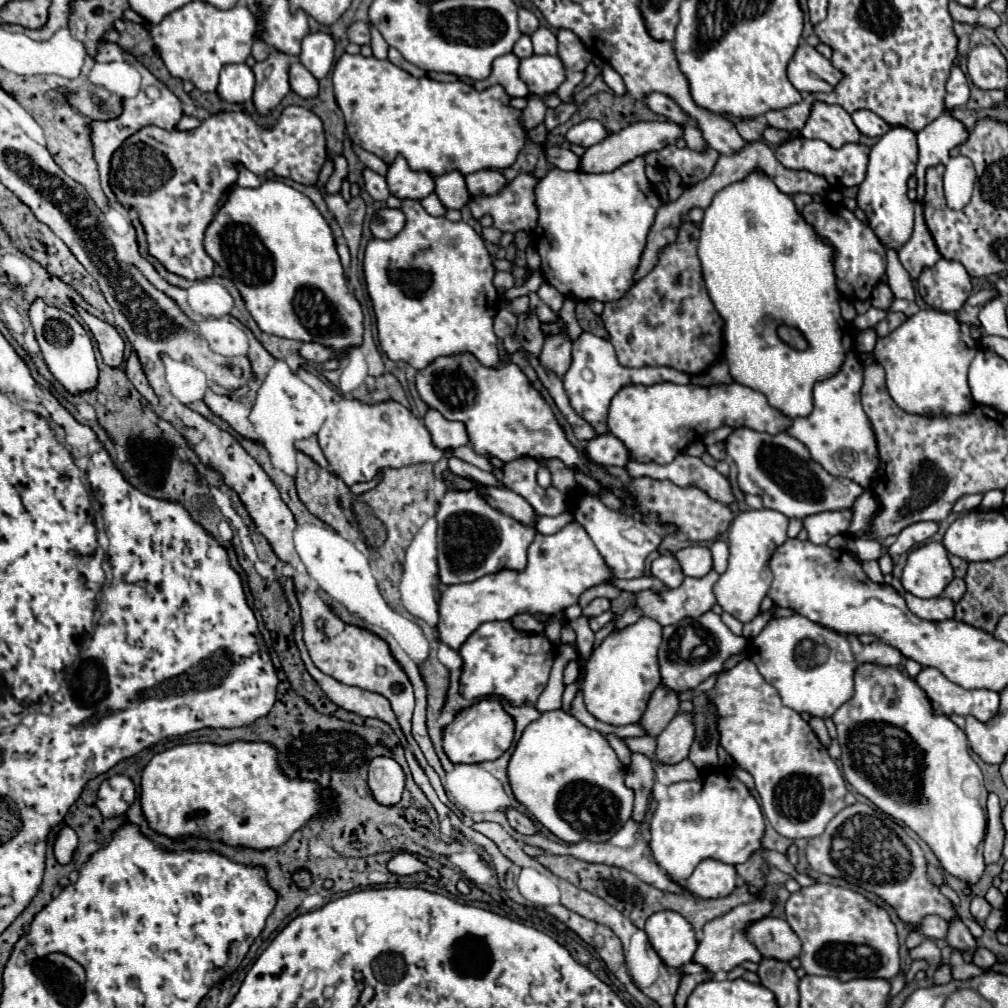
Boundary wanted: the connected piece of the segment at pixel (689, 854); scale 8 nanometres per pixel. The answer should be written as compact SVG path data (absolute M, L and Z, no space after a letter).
M712 768L700 772L698 780L668 786L668 796L658 802L652 816L650 834L658 866L672 880L686 880L706 858L732 866L746 862L762 846L764 816L750 790L732 772Z

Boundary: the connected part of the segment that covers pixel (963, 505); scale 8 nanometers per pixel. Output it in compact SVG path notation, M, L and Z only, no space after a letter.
M980 494L962 496L962 498L960 498L960 500L954 504L952 512L968 512L968 510L974 510L974 508L980 504L980 500L982 500L982 496L980 496Z

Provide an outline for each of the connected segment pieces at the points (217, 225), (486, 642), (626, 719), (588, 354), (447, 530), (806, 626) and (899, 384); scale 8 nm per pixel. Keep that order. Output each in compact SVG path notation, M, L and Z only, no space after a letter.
M262 180L254 190L232 186L226 202L206 228L204 250L222 268L224 276L234 282L262 332L300 342L318 342L334 350L362 342L362 308L348 288L332 230L312 200L296 188L278 180Z
M484 622L480 628L476 628L476 632L472 632L472 636L468 636L458 654L464 662L460 674L460 694L466 700L502 696L512 706L524 706L538 700L542 688L548 682L556 652L548 638L540 634L530 636L516 630L510 622Z
M642 616L636 624L612 632L590 656L586 664L586 678L582 684L582 698L586 710L600 722L612 726L636 724L644 708L660 684L658 646L662 642L662 626L656 620Z
M582 332L582 336L572 344L572 366L570 370L564 374L562 378L564 382L564 390L570 398L570 404L574 408L574 412L578 416L584 416L584 420L588 420L588 424L592 424L592 428L596 428L596 434L606 434L608 426L606 426L606 416L608 416L608 406L610 400L614 398L614 394L628 384L658 384L658 382L674 382L674 384L688 384L690 376L668 368L668 366L644 366L644 368L626 368L618 362L616 358L616 350L610 344L610 340L598 338L594 334Z
M448 490L440 502L436 520L438 520L438 576L442 584L452 586L452 584L474 582L486 574L494 574L504 568L516 572L522 572L526 568L526 550L532 544L536 530L520 524L518 520L512 520L510 516L504 516L502 512L496 512L478 494L478 490L468 490L468 492Z
M800 614L770 620L764 626L764 630L754 640L750 640L748 658L756 664L758 672L764 676L764 680L778 690L784 706L788 706L800 714L806 712L810 716L830 718L840 708L840 704L844 704L852 698L856 660L850 652L848 638L844 634L838 634L838 632L828 630L824 626L818 626Z
M928 308L910 316L900 328L896 328L896 332L890 332L888 336L878 338L874 346L874 358L876 362L884 366L886 388L892 400L902 410L906 410L908 414L918 414L918 416L952 416L952 414L970 412L972 404L976 404L968 388L968 368L978 350L980 346L972 338L970 328L966 324L958 322L952 314Z

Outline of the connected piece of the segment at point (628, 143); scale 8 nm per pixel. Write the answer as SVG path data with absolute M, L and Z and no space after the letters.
M636 122L636 124L630 124L628 128L624 128L616 134L610 134L604 142L586 148L586 152L580 156L580 168L578 170L586 172L586 174L612 172L618 166L634 160L636 156L644 156L652 150L660 150L668 144L674 144L680 136L682 136L682 128L674 122Z

